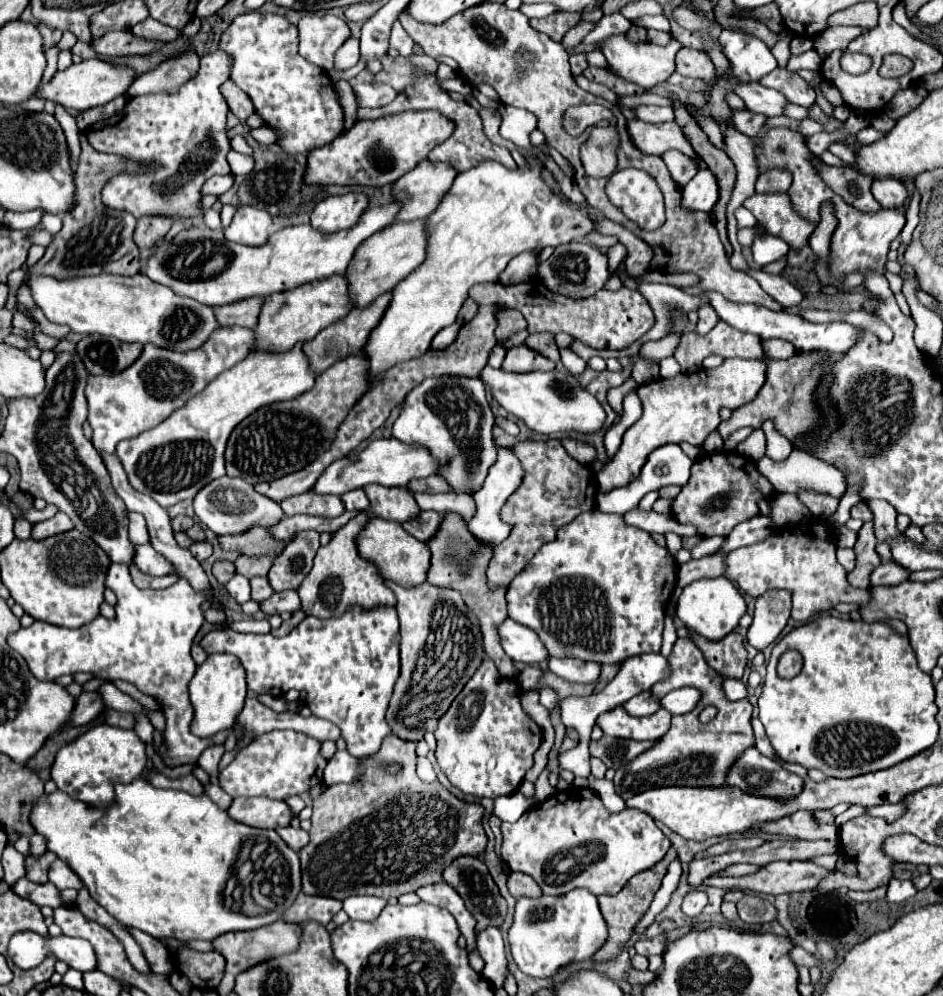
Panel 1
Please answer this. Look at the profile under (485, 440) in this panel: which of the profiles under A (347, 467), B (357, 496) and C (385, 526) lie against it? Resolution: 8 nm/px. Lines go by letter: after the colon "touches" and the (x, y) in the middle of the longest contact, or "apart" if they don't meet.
A: touches (423, 445)
B: apart
C: apart

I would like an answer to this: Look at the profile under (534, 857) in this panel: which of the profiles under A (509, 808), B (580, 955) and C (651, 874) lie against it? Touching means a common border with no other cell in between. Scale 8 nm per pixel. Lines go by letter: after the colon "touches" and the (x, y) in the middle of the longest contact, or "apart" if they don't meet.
A: touches (518, 817)
B: touches (570, 891)
C: touches (634, 875)

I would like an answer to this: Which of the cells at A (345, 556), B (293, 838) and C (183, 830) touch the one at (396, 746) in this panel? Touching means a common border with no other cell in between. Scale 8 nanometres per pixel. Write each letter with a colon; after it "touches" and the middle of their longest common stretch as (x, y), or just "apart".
A: apart
B: touches (307, 844)
C: touches (300, 871)

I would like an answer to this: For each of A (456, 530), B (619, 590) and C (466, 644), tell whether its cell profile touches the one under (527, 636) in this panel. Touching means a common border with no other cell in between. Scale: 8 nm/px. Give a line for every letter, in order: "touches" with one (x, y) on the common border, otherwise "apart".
A: touches (500, 641)
B: touches (533, 631)
C: apart

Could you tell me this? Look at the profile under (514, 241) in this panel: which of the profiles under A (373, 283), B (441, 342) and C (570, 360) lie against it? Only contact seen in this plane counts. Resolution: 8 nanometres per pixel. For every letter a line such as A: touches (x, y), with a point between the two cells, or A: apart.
A: touches (425, 258)
B: touches (439, 331)
C: apart

